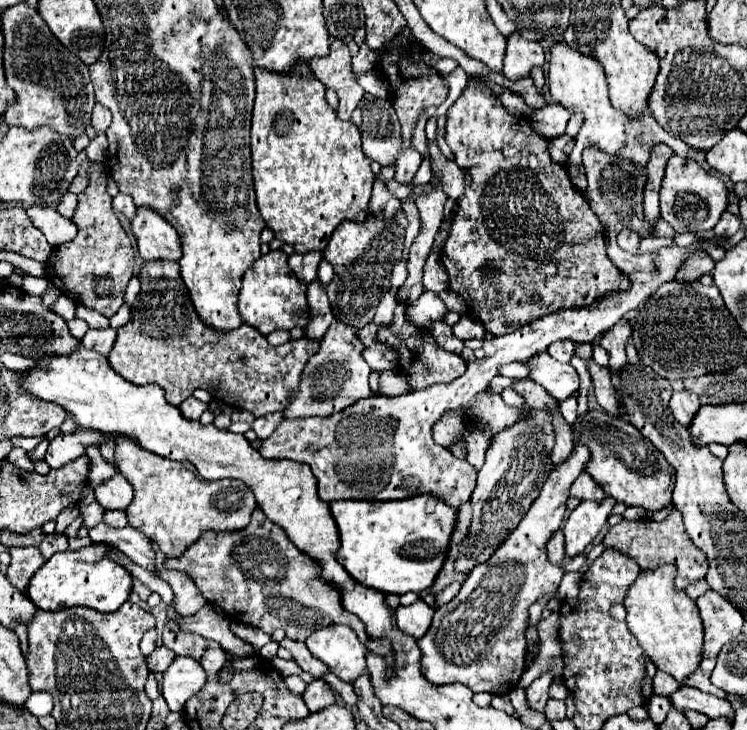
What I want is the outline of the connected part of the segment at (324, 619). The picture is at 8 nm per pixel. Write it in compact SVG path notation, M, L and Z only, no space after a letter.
M256 509L250 527L232 531L226 535L214 535L208 531L194 543L186 555L178 559L166 559L164 569L176 569L186 573L202 597L226 611L230 619L248 623L272 635L276 629L284 629L290 639L306 641L316 629L328 625L346 625L356 631L358 639L368 651L380 655L386 661L386 677L394 675L394 651L388 639L370 639L364 623L342 607L340 591L320 577L320 565L302 553L286 535L286 531L274 525L262 509Z

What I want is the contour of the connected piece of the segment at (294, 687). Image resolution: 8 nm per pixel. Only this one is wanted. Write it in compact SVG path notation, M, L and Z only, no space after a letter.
M298 675L286 677L286 679L284 679L284 683L286 683L286 689L288 689L290 693L294 693L294 695L302 695L302 693L306 691L306 683L304 683Z

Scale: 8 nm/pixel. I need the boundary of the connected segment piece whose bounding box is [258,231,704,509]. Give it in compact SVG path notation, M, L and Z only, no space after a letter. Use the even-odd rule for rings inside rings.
M608 231L606 253L610 259L614 259L616 267L630 277L632 289L626 295L618 295L618 299L606 299L606 303L602 303L602 311L594 311L594 307L584 307L582 311L556 311L554 315L536 319L534 323L528 323L510 335L484 341L482 349L486 355L482 359L476 359L474 363L468 363L466 375L454 379L454 383L450 385L430 385L426 389L398 395L394 399L366 397L330 417L310 417L280 423L276 431L266 441L262 441L258 453L268 459L288 457L300 463L308 463L314 477L318 479L318 495L326 503L340 499L390 501L408 499L414 495L434 495L446 505L458 509L470 499L474 491L476 469L466 459L456 459L448 449L436 445L430 437L432 425L446 411L462 409L474 395L484 393L490 379L498 375L498 369L502 365L526 361L546 351L554 341L562 339L574 343L592 343L598 333L616 325L630 309L638 309L640 303L654 295L662 283L672 281L678 267L694 251L704 251L704 241L698 241L690 247L672 245L662 247L656 253L632 255L628 251L622 251L616 243L616 233ZM342 447L348 447L348 463L336 467Z

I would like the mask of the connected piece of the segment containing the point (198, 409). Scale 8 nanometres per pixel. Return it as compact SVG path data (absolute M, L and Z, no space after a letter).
M194 397L186 399L186 401L180 405L180 413L182 413L186 419L192 419L192 421L200 419L200 415L202 415L206 409L208 409L208 405L202 403L202 401L198 401L198 399L194 399Z

